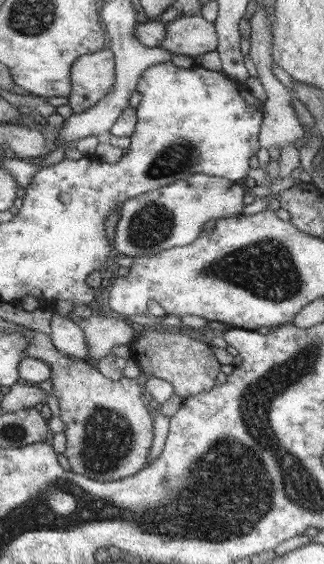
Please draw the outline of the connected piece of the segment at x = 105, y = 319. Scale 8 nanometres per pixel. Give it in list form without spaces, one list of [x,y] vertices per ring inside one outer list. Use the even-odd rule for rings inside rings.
[[[72,313],[66,314],[72,322],[75,322],[84,335],[84,344],[87,346],[85,362],[96,363],[104,358],[112,346],[128,344],[131,339],[132,327],[128,320],[121,321],[108,315],[90,315],[87,318],[76,317]]]

